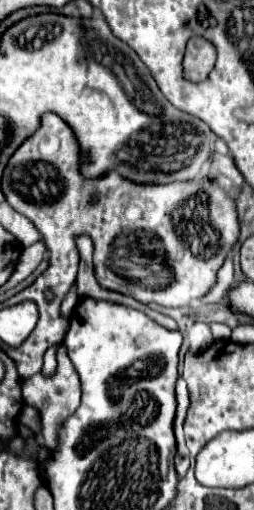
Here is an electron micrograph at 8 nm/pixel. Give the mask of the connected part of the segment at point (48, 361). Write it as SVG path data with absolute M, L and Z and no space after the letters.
M53 346L53 348L49 348L49 350L45 352L43 376L49 376L49 374L53 374L53 372L55 372L55 368L57 368L57 364L55 364L55 352L57 352L57 346Z

